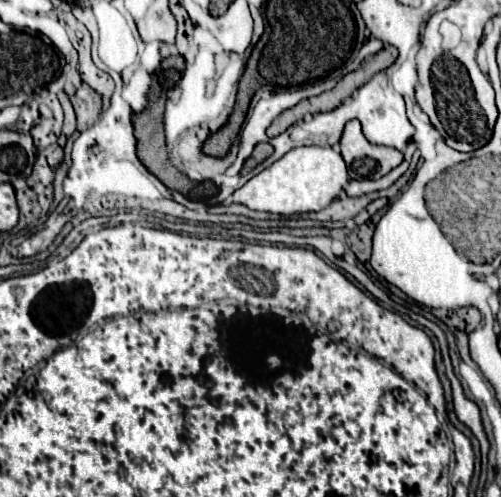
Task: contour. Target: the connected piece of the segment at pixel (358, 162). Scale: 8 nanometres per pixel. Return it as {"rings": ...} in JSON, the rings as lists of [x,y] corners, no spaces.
{"rings":[[[357,119],[347,123],[339,147],[351,179],[381,179],[403,161],[401,151],[369,143],[361,133],[361,123]]]}

